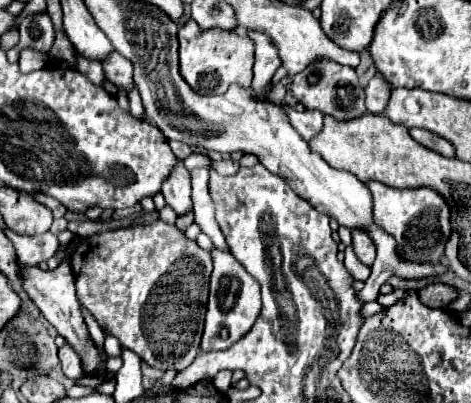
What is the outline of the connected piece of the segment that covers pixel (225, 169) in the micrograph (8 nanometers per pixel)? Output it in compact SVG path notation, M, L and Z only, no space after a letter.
M207 152L202 153L205 156L207 156L213 168L221 175L223 176L230 176L234 175L240 168L240 164L238 161L233 161L233 160L221 160L221 161L215 161L213 160Z

